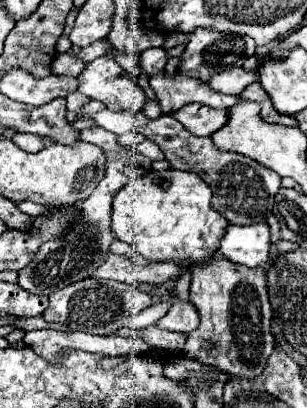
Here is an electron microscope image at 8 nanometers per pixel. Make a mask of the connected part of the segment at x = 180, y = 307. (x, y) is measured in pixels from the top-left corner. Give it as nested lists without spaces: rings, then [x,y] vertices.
[[[172,295],[174,305],[172,309],[156,321],[156,327],[168,329],[168,331],[178,331],[178,333],[192,333],[198,327],[198,311],[192,303],[180,301],[176,295]]]

